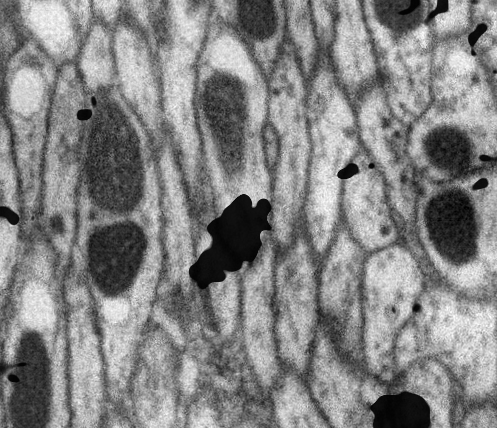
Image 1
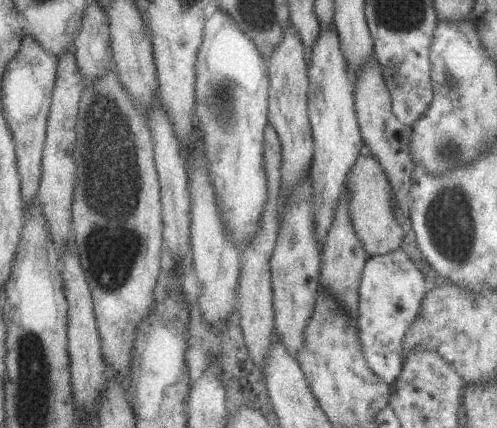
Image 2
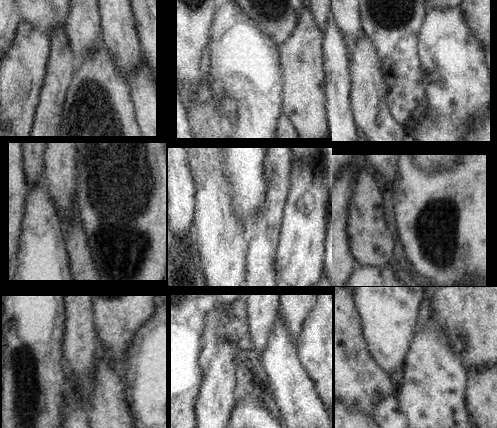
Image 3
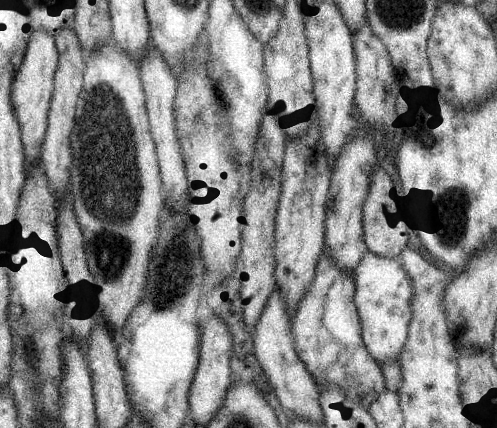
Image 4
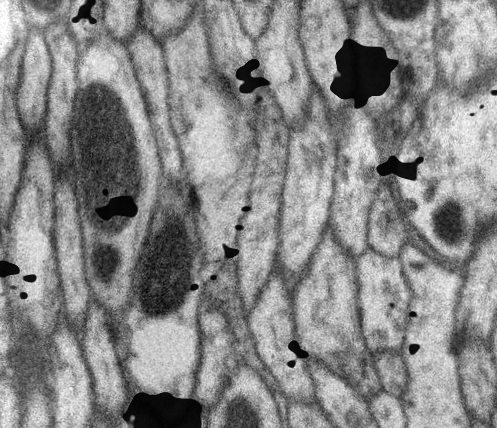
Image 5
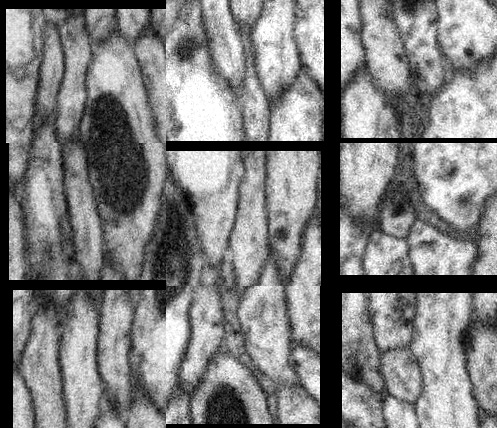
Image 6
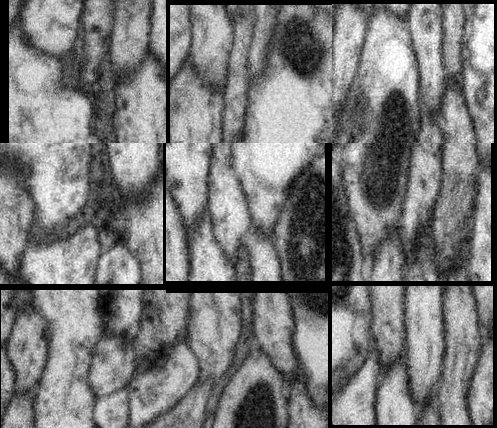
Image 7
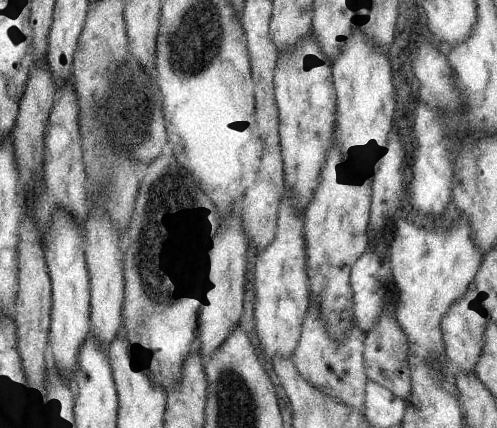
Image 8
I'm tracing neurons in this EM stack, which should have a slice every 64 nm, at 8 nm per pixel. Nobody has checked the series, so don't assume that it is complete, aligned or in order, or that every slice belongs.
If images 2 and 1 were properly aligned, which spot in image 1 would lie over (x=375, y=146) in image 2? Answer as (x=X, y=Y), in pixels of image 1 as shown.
(x=375, y=144)

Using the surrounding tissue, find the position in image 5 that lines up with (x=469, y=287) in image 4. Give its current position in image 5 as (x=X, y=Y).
(x=474, y=292)

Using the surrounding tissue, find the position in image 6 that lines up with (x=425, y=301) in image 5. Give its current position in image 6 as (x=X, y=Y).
(x=434, y=298)

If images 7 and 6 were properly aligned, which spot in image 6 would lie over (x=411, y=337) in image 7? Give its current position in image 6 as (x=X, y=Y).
(x=92, y=347)

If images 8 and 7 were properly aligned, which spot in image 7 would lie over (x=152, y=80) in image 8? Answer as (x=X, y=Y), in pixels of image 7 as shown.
(x=340, y=83)

